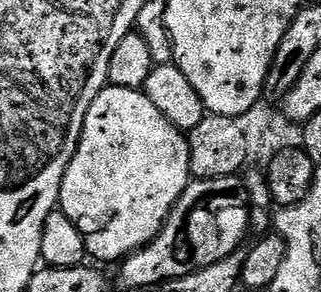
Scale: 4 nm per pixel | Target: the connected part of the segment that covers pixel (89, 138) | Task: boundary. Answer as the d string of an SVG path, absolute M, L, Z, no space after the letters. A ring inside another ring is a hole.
M108 84L97 100L93 100L85 116L77 152L63 177L58 209L77 224L92 259L118 263L142 246L148 246L158 236L172 208L192 180L187 134L169 124L142 90Z

